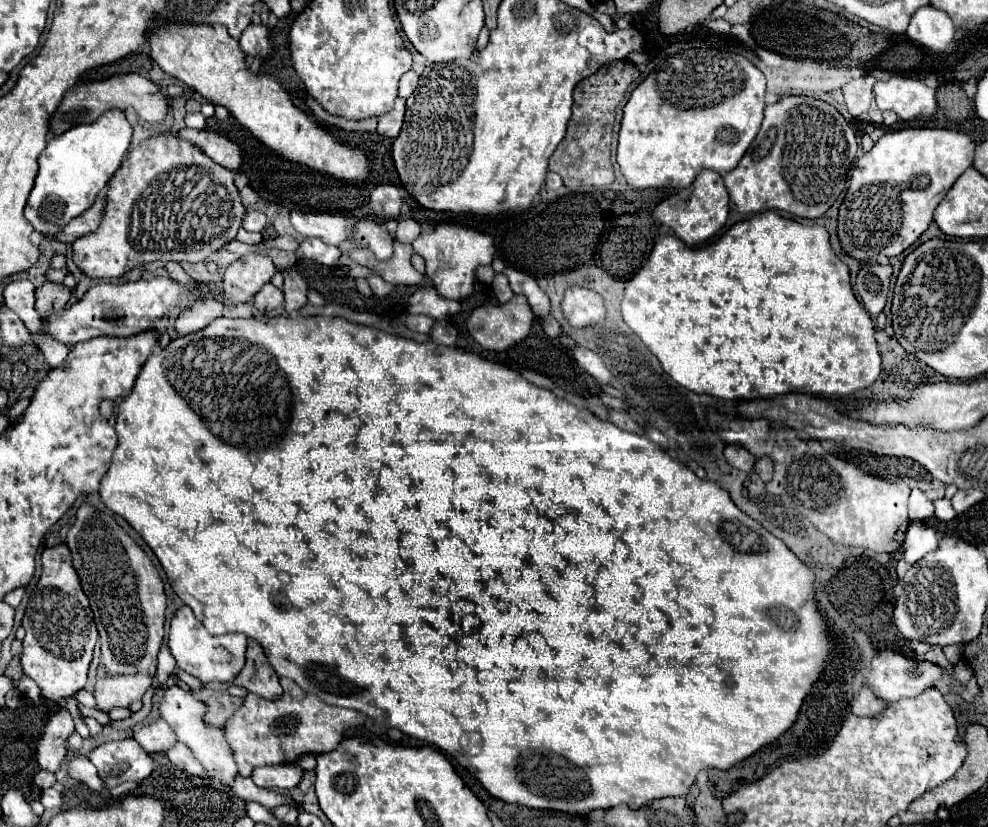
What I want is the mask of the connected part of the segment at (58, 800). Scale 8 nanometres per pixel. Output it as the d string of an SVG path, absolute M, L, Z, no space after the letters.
M46 789L44 793L42 793L42 799L40 799L40 803L44 805L44 809L62 809L62 793L58 793L56 789Z

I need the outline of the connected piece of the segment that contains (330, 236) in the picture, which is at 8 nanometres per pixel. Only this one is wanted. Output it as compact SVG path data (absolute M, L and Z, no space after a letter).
M290 213L294 229L302 237L318 237L328 245L340 245L344 241L350 241L350 235L354 233L354 223L342 215L326 213Z

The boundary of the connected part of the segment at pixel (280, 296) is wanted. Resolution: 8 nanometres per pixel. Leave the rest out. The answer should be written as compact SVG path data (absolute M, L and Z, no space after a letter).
M266 283L254 297L254 305L258 311L274 309L274 307L280 307L282 303L284 303L284 293L282 293L282 289L278 289L272 283Z

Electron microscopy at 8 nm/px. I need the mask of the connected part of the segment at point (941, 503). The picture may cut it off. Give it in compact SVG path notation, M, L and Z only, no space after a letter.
M946 497L936 499L936 501L934 501L934 509L936 509L934 515L936 515L940 521L950 521L950 519L956 515L956 511L954 511L950 499L946 499Z

